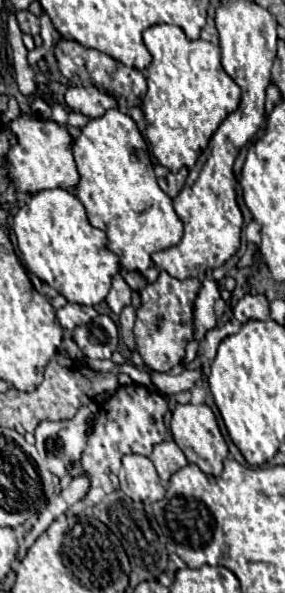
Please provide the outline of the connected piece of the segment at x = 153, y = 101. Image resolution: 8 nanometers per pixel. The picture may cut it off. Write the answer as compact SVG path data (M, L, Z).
M156 24L148 28L144 44L152 54L148 92L142 106L152 156L170 172L192 168L214 130L238 108L240 88L220 64L220 46L204 40L188 40L178 26Z

